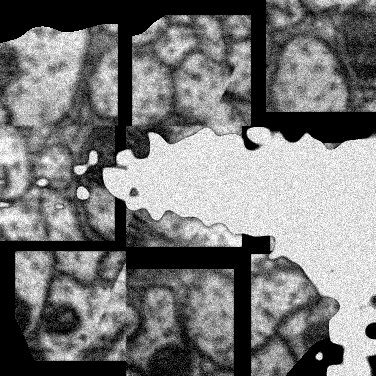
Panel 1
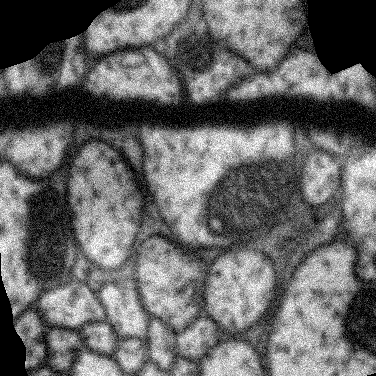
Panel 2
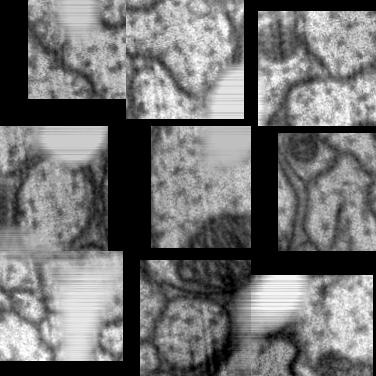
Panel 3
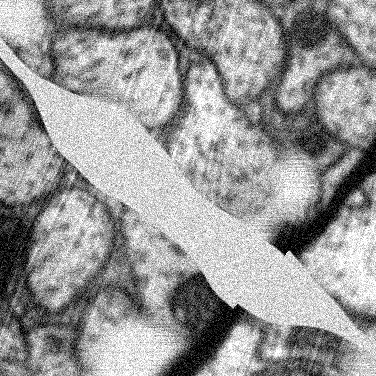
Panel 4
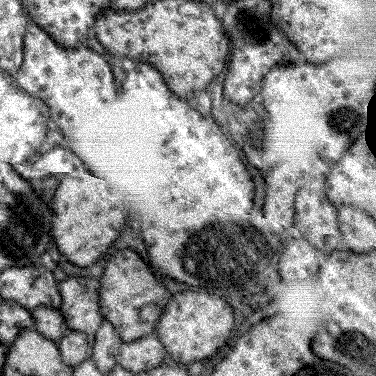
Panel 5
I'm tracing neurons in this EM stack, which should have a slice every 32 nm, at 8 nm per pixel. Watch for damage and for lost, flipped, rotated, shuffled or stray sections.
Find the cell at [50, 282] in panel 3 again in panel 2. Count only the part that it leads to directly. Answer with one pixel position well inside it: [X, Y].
[122, 300]

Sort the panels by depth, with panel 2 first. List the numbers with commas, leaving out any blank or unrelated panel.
2, 5, 4, 3, 1

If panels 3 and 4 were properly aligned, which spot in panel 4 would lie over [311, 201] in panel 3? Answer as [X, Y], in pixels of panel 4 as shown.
[323, 187]

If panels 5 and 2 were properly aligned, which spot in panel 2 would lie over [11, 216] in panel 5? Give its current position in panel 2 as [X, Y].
[32, 230]

